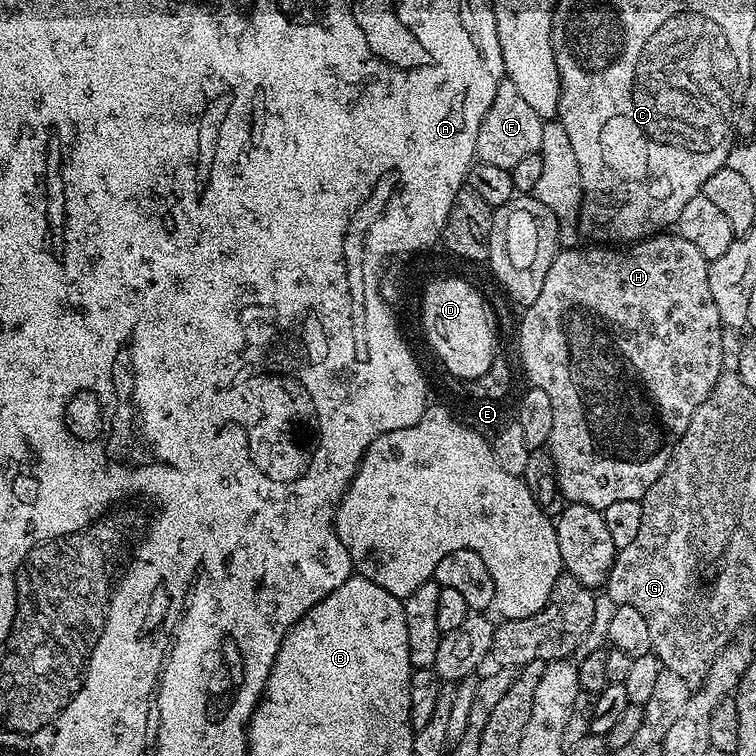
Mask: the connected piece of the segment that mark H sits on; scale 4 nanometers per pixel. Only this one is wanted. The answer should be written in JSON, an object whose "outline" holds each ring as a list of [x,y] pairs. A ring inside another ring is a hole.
{"outline":[[[665,230],[655,236],[647,236],[645,240],[637,240],[627,246],[577,246],[566,248],[556,253],[554,262],[550,262],[550,270],[546,274],[546,282],[542,282],[542,291],[538,298],[523,309],[524,317],[520,320],[520,340],[518,347],[524,352],[524,360],[531,372],[531,381],[539,389],[545,389],[550,398],[550,406],[554,406],[554,430],[550,430],[550,438],[546,445],[556,463],[556,477],[560,493],[570,504],[581,504],[591,508],[603,509],[614,502],[644,499],[644,496],[658,482],[662,470],[666,470],[666,462],[670,462],[674,446],[690,426],[690,418],[702,402],[714,390],[724,364],[724,335],[726,329],[720,321],[718,306],[710,295],[709,261],[691,242],[686,242],[672,230]]]}

